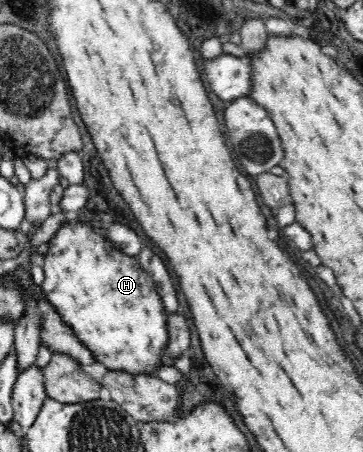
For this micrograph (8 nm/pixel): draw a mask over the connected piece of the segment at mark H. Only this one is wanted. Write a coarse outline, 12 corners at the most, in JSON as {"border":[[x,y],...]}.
{"border":[[89,221],[48,241],[42,291],[97,362],[159,369],[152,277]]}

